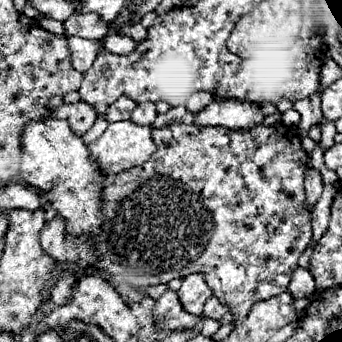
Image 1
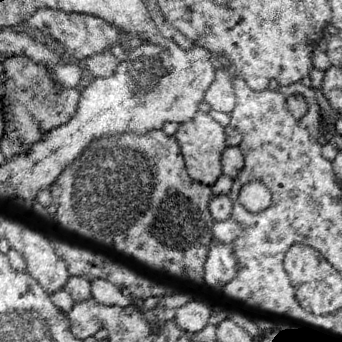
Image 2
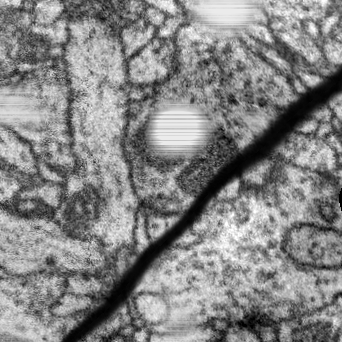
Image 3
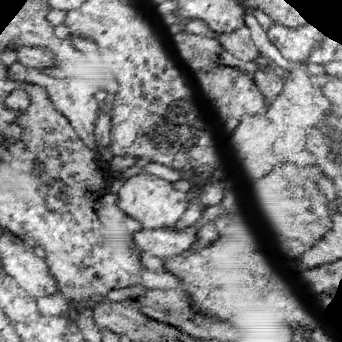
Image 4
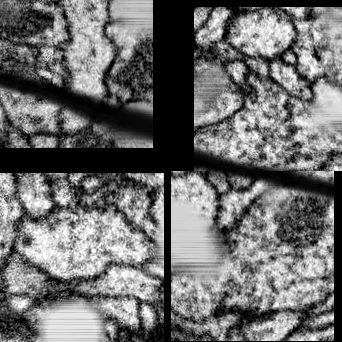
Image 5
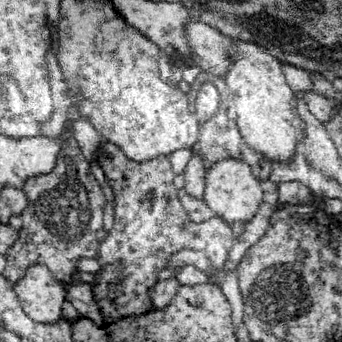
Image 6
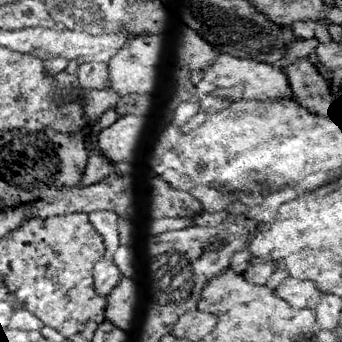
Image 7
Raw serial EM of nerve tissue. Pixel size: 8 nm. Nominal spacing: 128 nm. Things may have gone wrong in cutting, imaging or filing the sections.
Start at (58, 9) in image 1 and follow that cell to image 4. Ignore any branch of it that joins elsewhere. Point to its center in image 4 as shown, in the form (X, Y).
(28, 270)

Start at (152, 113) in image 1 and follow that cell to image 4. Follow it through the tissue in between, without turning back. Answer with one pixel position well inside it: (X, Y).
(109, 214)

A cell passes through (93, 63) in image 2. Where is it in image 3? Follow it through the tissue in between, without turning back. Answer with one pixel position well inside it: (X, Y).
(49, 194)

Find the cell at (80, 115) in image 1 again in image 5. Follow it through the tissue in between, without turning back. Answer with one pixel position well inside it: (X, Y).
(134, 204)

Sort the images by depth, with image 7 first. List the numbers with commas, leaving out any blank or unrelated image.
7, 6, 5, 4, 3, 2, 1

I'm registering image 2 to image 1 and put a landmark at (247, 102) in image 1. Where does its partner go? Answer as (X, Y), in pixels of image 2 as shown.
(234, 269)

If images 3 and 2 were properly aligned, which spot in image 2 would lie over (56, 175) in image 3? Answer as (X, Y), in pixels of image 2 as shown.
(100, 78)

